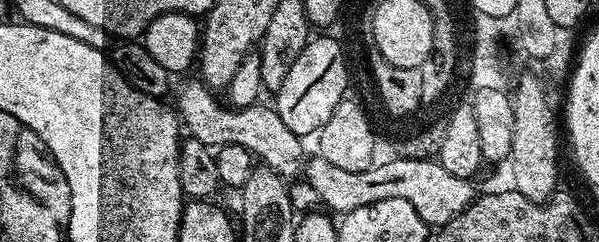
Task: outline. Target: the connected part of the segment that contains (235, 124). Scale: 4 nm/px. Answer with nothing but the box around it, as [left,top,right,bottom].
[173,79,304,179]

